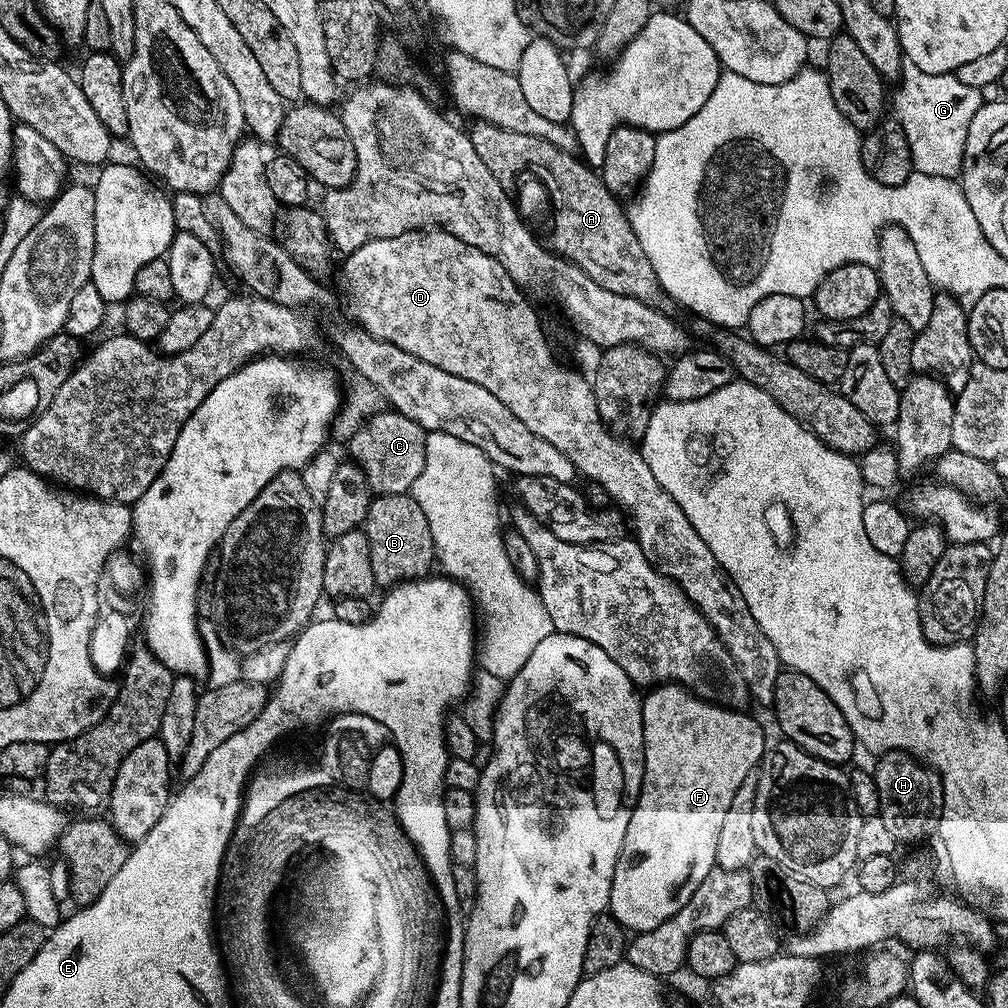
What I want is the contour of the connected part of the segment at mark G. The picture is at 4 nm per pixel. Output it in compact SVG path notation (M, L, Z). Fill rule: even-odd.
M905 63L895 88L896 97L891 97L890 104L896 107L894 119L902 126L906 142L910 142L913 169L941 180L956 180L964 161L970 122L974 122L982 103L981 89L966 86L954 74L926 74L909 63Z

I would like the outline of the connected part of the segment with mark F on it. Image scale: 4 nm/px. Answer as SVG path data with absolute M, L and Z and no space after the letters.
M662 684L653 687L649 692L652 693L650 693L649 696L645 695L643 697L644 705L642 706L642 722L644 723L644 781L640 787L640 796L636 799L636 807L632 809L630 814L630 826L626 826L626 838L622 838L622 850L618 854L618 862L614 866L614 878L612 879L612 889L610 890L610 898L608 899L608 908L610 909L611 916L614 917L624 929L632 934L639 934L646 930L654 930L654 926L662 926L662 922L666 922L666 918L678 914L678 910L682 910L682 906L686 906L686 902L690 902L694 890L698 890L698 886L702 886L706 874L710 874L713 868L717 867L716 851L718 850L718 834L722 831L722 818L726 818L726 810L730 810L730 802L734 802L734 794L738 794L738 786L742 786L742 782L746 782L746 778L757 771L758 765L766 756L766 744L764 748L764 732L760 729L760 724L754 717L747 716L747 711L733 710L719 704L714 704L711 700L702 700L695 692L690 692L688 689L680 687L678 684Z

